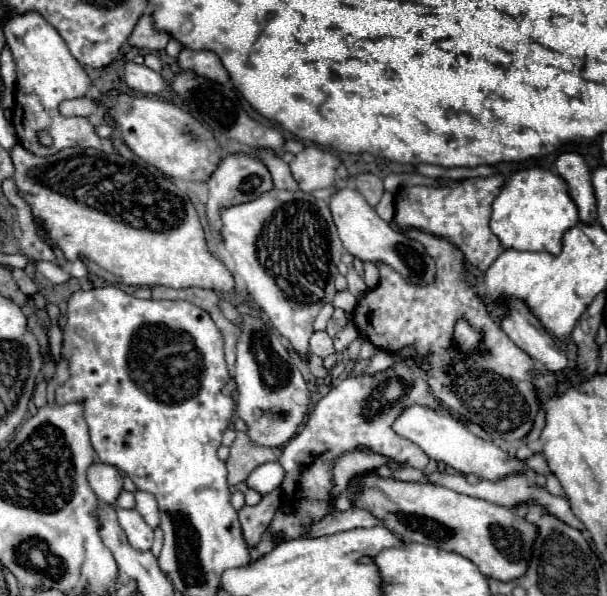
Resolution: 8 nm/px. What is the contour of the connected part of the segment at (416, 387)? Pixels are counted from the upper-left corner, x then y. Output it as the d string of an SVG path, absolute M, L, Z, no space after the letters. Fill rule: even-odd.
M391 352L391 356L393 356L391 368L377 372L373 376L367 376L367 374L347 376L337 386L333 386L329 394L309 414L301 434L297 434L287 442L287 446L283 448L283 454L279 456L279 464L285 470L285 478L281 484L283 506L275 512L271 524L263 532L261 542L251 550L253 560L271 552L271 548L275 548L279 540L293 540L293 538L305 536L309 524L319 522L323 516L335 512L335 498L331 490L335 486L333 462L337 456L345 452L353 452L357 448L365 448L369 452L387 456L401 466L423 470L429 464L429 456L417 444L399 436L393 430L393 422L411 404L419 404L419 406L437 410L439 414L453 416L461 424L471 428L475 436L483 440L491 440L491 436L487 436L483 428L479 428L477 424L471 424L471 420L463 420L463 416L455 416L449 408L441 406L441 402L435 400L427 384L427 374L421 368L423 358L401 356L399 352Z

